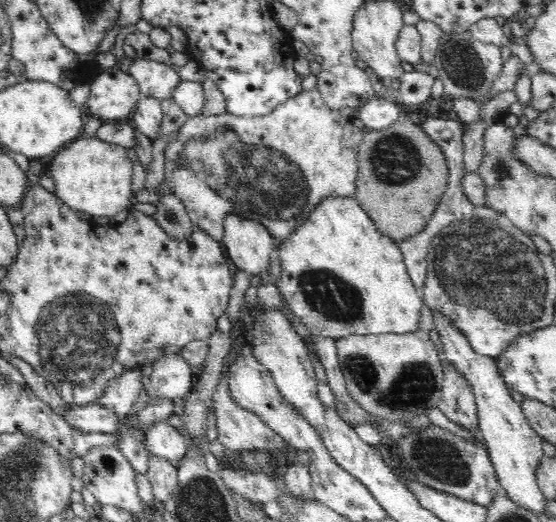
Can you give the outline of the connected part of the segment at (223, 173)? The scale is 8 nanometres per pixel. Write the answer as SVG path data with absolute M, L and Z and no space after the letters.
M313 88L312 90L302 90L299 94L296 94L292 99L286 101L286 103L277 105L274 111L271 111L269 115L263 117L228 117L228 125L234 125L234 127L226 127L224 131L218 129L214 135L210 134L207 138L202 138L202 135L206 135L208 131L208 115L198 115L195 117L189 117L187 121L176 132L176 139L172 139L166 150L164 151L165 171L164 180L161 186L168 187L170 195L176 197L184 209L188 212L191 221L198 227L202 227L204 231L208 231L210 235L216 239L223 239L224 235L224 222L227 215L234 214L242 219L252 220L264 225L268 228L268 231L272 234L273 238L280 239L285 242L286 239L294 233L307 220L315 207L322 203L324 199L328 198L355 198L357 196L357 179L358 179L358 153L359 143L362 142L362 138L365 135L365 130L358 129L352 125L350 118L342 117L338 111L330 110L328 107L322 104L318 95L318 90Z

